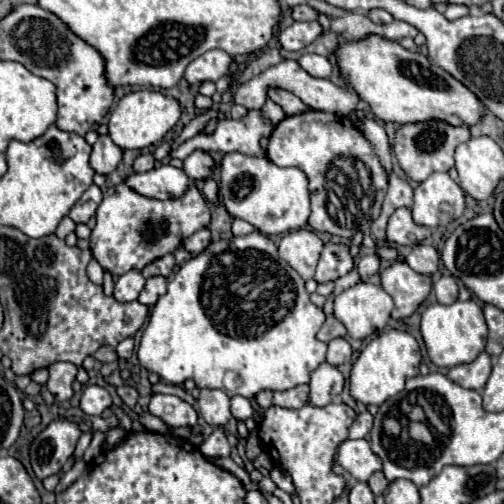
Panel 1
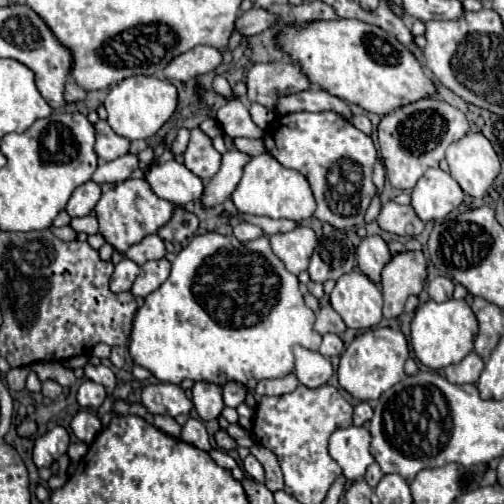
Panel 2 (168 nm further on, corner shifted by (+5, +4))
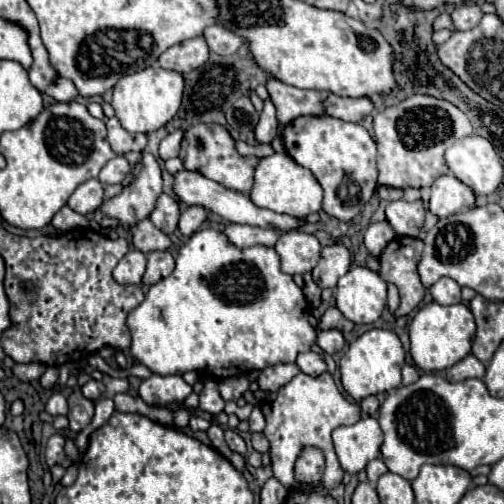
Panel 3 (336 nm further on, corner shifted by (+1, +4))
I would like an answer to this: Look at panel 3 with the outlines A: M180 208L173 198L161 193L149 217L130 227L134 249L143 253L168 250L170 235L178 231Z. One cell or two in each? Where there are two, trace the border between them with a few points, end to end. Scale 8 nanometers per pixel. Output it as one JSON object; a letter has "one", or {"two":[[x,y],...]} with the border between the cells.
{"A":{"two":[[149,217],[153,224],[169,235]]}}

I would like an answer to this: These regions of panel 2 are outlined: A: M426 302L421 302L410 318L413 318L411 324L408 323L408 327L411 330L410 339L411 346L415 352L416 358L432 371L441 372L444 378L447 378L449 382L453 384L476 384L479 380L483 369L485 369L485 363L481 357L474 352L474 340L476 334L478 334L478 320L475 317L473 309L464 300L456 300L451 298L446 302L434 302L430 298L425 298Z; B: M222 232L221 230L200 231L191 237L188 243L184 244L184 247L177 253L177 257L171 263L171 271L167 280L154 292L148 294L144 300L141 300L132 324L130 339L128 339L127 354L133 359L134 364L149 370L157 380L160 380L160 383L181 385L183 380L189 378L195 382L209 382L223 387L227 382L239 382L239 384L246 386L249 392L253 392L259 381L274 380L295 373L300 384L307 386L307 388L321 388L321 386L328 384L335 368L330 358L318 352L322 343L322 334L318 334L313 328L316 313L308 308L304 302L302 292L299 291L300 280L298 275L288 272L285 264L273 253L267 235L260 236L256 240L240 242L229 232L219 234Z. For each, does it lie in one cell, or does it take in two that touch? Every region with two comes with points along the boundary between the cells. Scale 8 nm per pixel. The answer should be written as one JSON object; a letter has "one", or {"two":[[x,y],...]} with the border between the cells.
{"A":{"two":[[473,351],[465,355],[457,363],[449,364],[442,371]]},"B":{"two":[[317,351],[297,346],[293,350],[294,372]]}}

